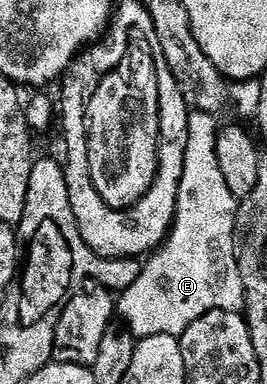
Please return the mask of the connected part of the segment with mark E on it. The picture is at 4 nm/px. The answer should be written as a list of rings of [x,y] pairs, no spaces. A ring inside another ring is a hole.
[[[201,110],[191,111],[190,140],[186,144],[186,168],[182,168],[182,180],[178,188],[176,218],[172,222],[172,228],[168,231],[164,245],[141,265],[138,280],[134,280],[134,284],[130,284],[130,288],[126,288],[119,295],[119,317],[124,317],[123,325],[136,340],[154,336],[179,338],[186,332],[186,328],[190,328],[190,324],[194,324],[194,320],[210,312],[215,310],[240,312],[244,309],[242,276],[236,267],[234,252],[237,203],[233,199],[230,188],[226,188],[222,170],[218,168],[216,122],[218,118],[215,114],[207,114]]]

